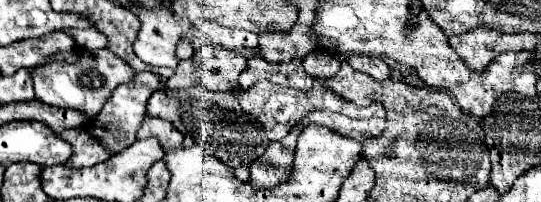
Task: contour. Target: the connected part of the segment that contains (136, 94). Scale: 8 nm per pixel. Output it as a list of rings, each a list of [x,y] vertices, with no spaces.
[[[142,71],[140,75],[134,75],[134,79],[130,83],[124,83],[120,87],[116,87],[116,91],[112,91],[110,99],[106,101],[104,109],[100,111],[100,115],[96,117],[96,121],[92,123],[92,141],[102,143],[104,149],[108,149],[110,153],[120,153],[126,147],[130,147],[136,141],[136,131],[140,129],[140,123],[146,117],[146,101],[148,97],[166,87],[166,77],[156,75],[156,73],[146,73]]]

